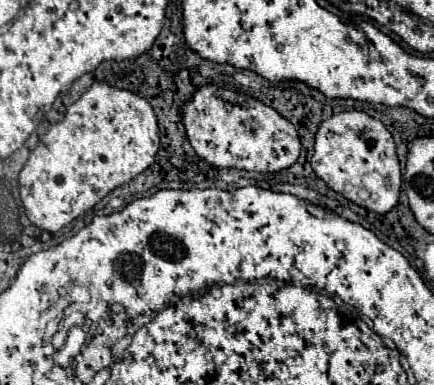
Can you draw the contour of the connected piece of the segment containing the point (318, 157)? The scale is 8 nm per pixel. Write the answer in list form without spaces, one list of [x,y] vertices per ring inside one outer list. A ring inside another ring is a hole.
[[[362,110],[340,112],[320,124],[314,142],[312,168],[316,176],[322,178],[332,190],[340,192],[350,202],[374,210],[378,214],[386,214],[398,202],[402,178],[392,134],[380,120],[368,116]],[[356,146],[358,146],[358,160],[356,160]]]

